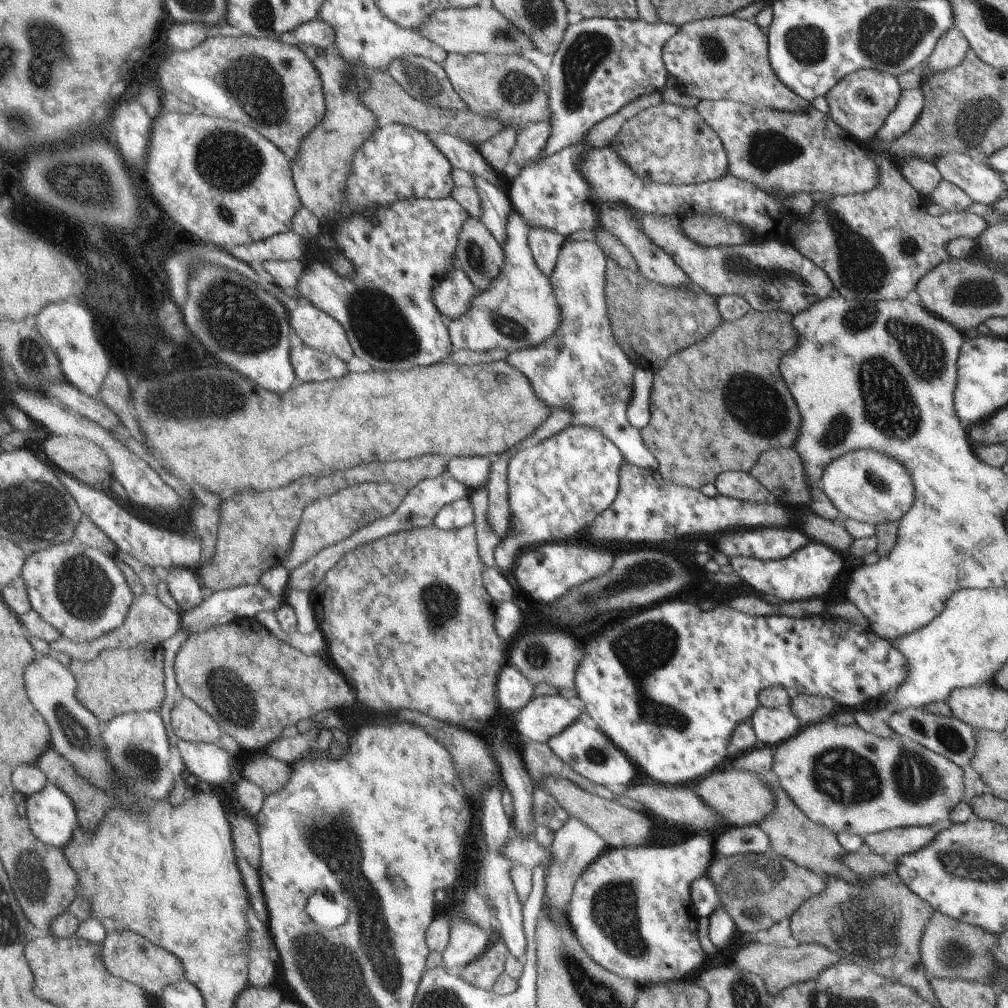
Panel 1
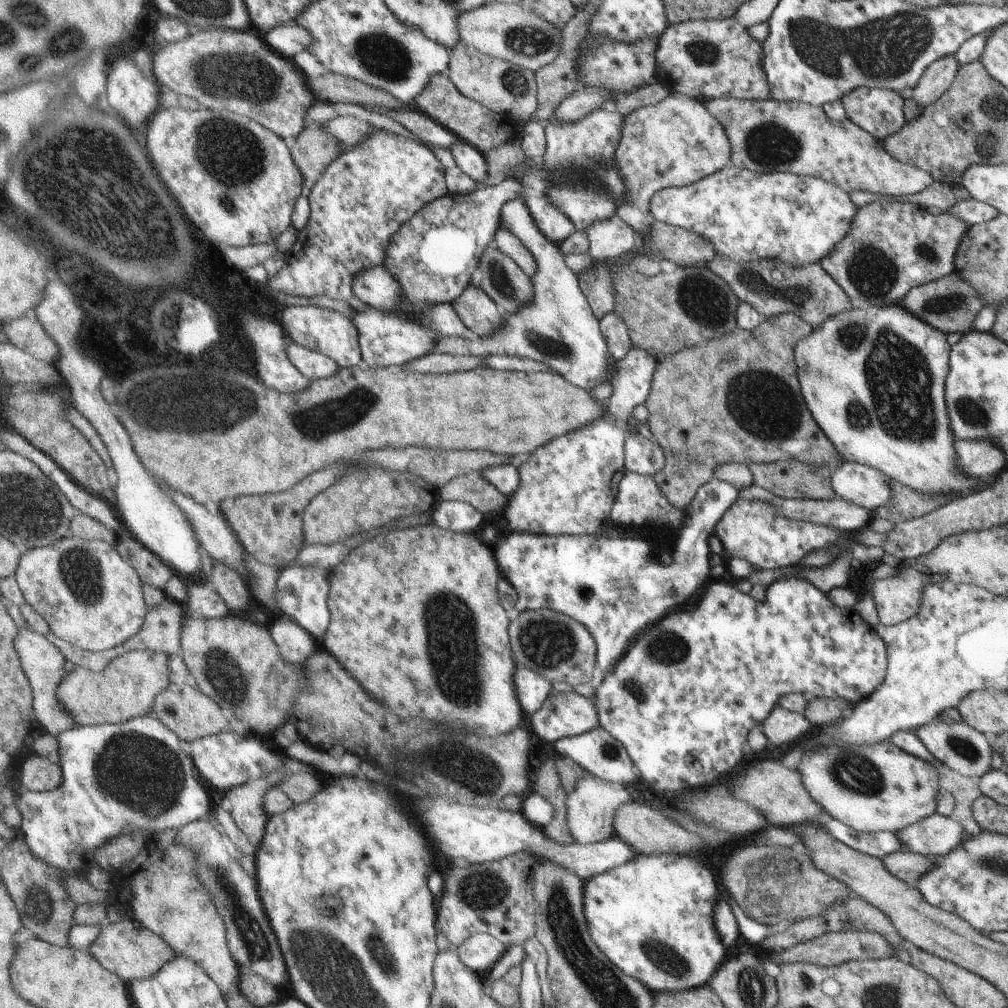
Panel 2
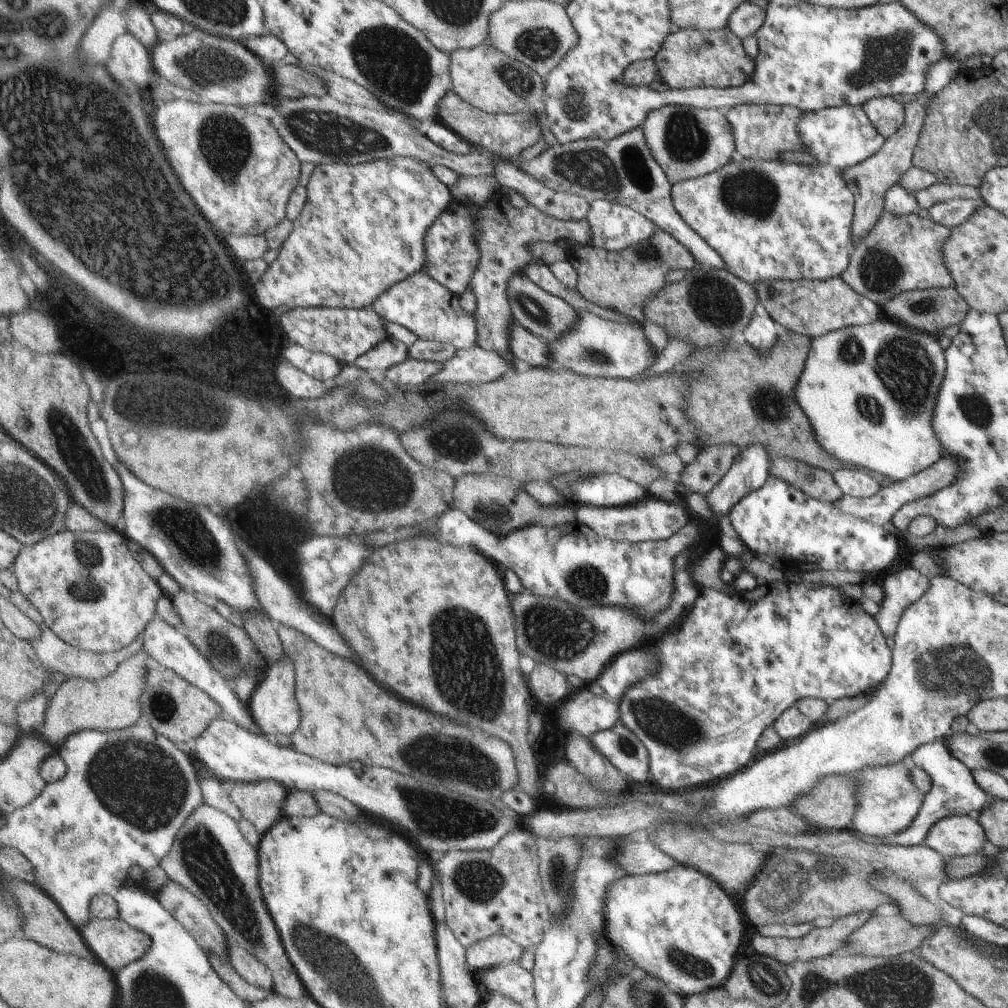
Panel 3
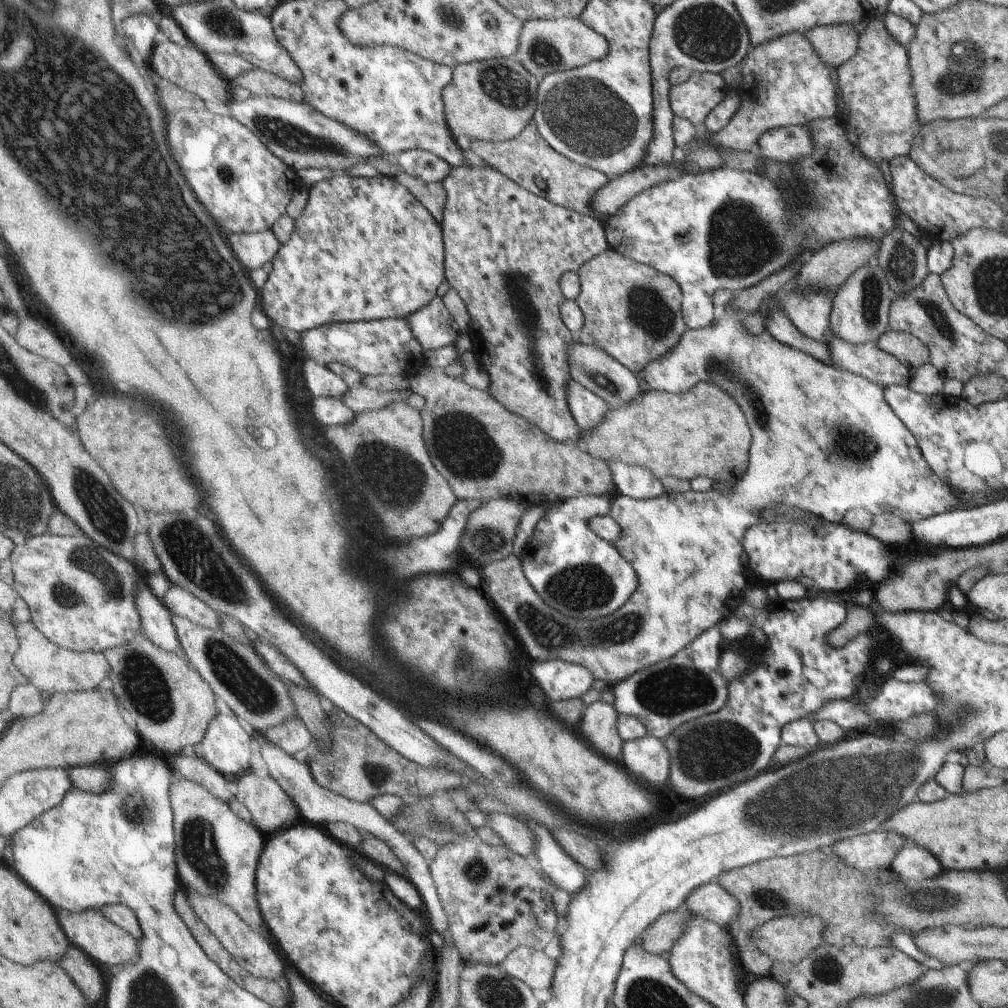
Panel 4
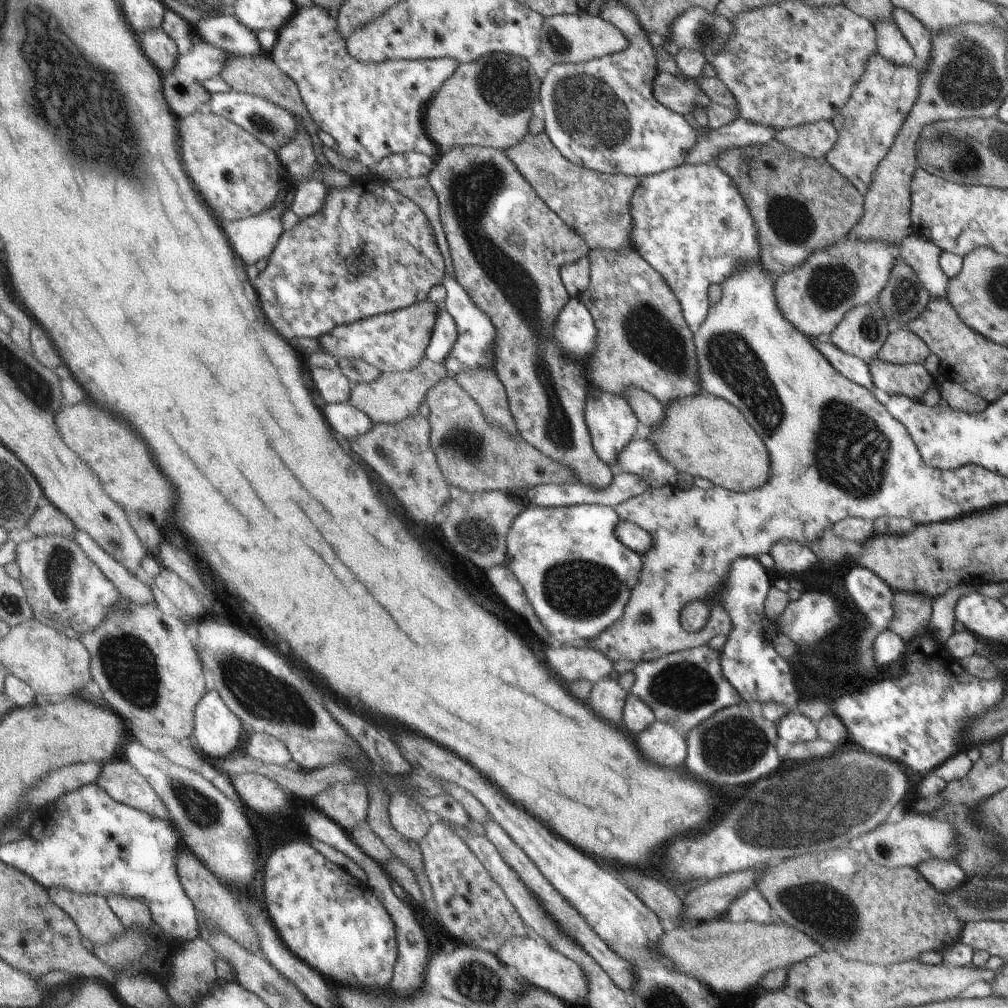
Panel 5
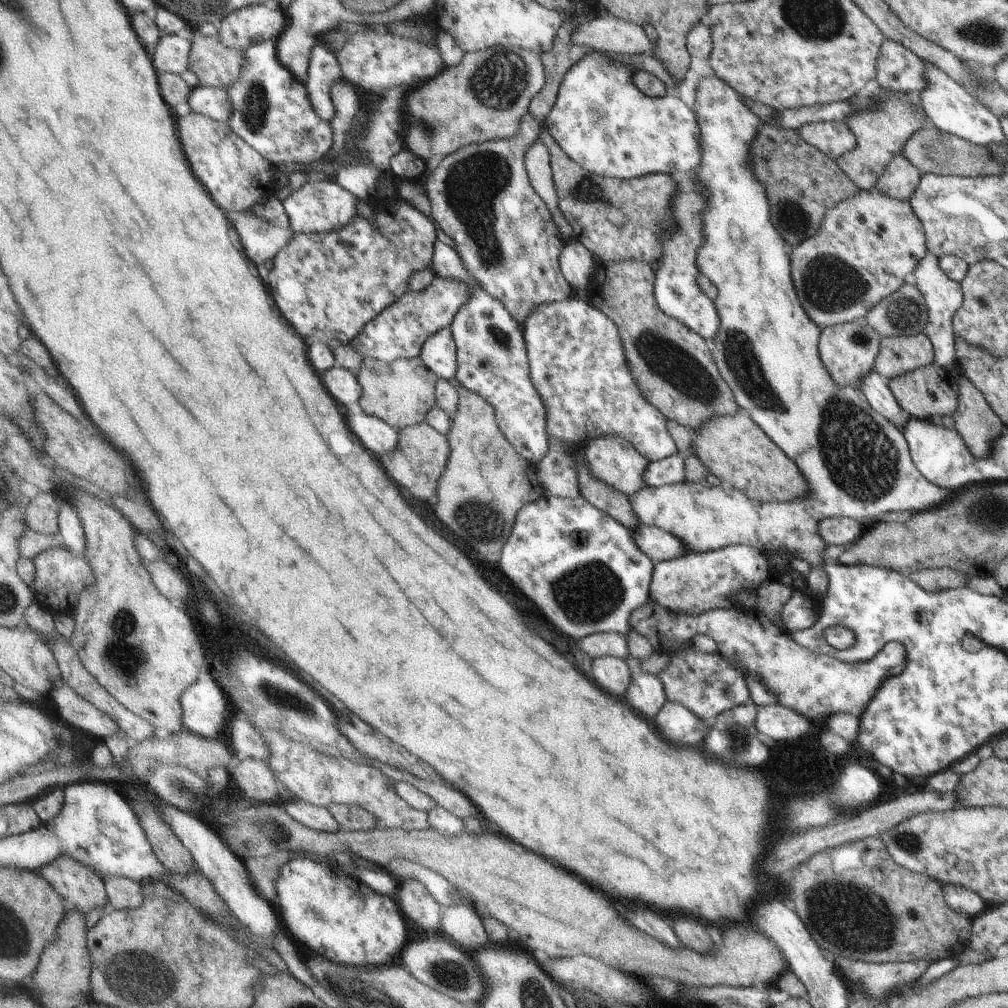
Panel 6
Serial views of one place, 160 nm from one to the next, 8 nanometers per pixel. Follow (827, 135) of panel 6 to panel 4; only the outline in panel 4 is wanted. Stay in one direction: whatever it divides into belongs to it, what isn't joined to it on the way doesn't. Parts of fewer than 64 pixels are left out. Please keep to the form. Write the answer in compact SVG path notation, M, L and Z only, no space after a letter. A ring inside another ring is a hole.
M785 125L765 129L755 142L755 152L771 161L792 161L812 151L812 137L808 129L799 125Z

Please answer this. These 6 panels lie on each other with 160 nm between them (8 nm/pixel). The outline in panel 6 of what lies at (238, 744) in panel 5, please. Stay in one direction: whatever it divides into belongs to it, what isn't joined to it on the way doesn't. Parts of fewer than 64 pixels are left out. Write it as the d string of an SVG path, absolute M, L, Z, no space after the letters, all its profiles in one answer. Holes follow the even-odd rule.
M209 667L203 671L200 679L185 691L182 705L184 706L185 729L208 739L218 739L218 736L221 736L221 732L223 732L223 728L226 727L227 718L232 718L227 694L215 680Z

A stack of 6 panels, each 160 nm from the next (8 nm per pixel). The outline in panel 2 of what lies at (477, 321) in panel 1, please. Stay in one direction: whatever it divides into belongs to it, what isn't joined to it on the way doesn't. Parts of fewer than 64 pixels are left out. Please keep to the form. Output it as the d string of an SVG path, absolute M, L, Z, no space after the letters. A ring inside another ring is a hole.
M523 200L504 202L500 208L500 220L501 225L521 241L535 263L534 273L529 276L531 298L513 314L503 315L502 325L490 335L480 336L479 340L441 337L441 348L437 350L463 356L509 355L541 361L584 391L610 380L617 361L607 352L605 340L599 333L599 320L593 316L587 298L579 290L577 277L564 263L564 254L536 227Z

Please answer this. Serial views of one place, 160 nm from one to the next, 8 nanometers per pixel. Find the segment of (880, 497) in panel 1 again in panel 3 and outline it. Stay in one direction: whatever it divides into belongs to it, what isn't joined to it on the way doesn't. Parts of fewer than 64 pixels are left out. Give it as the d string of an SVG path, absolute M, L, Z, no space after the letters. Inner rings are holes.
M854 468L836 470L831 475L843 495L856 499L868 499L880 490L880 485L871 476Z

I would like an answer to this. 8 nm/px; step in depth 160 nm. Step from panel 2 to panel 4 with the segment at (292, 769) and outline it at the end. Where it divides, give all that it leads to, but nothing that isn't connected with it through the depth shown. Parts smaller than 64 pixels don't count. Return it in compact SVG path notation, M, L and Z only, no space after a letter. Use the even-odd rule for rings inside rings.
M251 772L234 780L237 800L252 816L252 823L271 834L297 822L300 810L291 795L273 776L257 777Z

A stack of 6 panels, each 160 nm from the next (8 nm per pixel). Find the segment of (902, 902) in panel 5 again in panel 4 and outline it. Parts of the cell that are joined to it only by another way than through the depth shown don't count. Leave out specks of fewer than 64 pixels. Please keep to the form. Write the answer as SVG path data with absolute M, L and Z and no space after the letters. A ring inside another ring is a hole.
M822 846L820 849L811 850L805 853L799 853L789 856L776 856L774 858L765 858L748 864L731 868L728 871L721 871L716 876L715 881L728 895L734 899L736 907L734 912L734 922L730 927L734 930L734 940L737 945L737 953L742 965L747 970L751 978L767 977L770 974L770 964L772 960L765 954L761 953L756 947L753 932L762 924L766 923L773 917L783 915L802 916L806 913L820 916L824 920L823 944L831 947L869 947L887 946L888 939L894 932L907 932L902 929L896 929L887 921L881 921L878 917L869 918L866 913L872 908L872 897L867 895L866 890L870 886L877 886L879 882L886 883L894 877L895 872L887 869L869 869L865 872L859 872L852 866L843 864L836 856L828 856L830 846Z

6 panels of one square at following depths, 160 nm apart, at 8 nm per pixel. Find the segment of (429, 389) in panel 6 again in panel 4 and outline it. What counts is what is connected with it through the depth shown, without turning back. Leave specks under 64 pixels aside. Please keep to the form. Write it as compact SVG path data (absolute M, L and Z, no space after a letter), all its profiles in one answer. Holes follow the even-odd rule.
M364 384L349 387L349 390L341 397L341 402L351 408L353 412L368 411L371 409L378 409L393 401L406 402L410 390L402 391L383 391L381 389L369 388Z

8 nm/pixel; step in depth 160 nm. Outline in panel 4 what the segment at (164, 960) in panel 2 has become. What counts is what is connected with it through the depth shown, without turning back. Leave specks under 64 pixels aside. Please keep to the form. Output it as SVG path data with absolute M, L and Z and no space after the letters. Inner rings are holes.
M59 909L57 913L71 944L83 949L102 967L119 967L134 963L138 959L138 940L127 929L110 921L98 909L89 909L79 914Z

